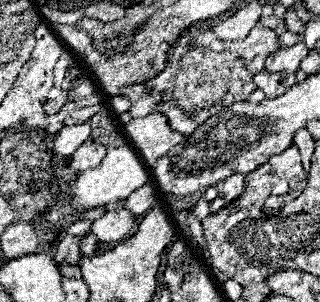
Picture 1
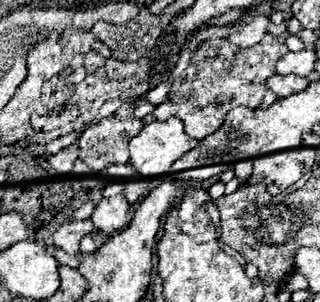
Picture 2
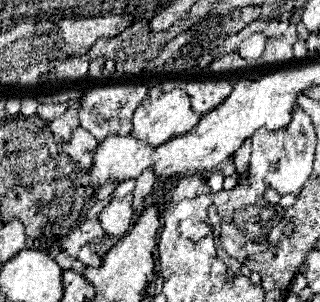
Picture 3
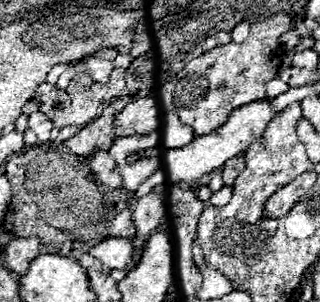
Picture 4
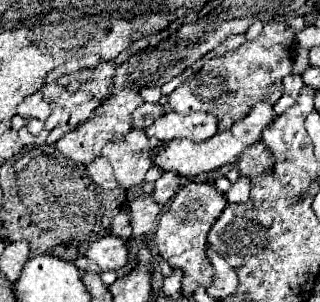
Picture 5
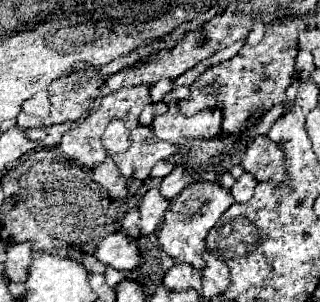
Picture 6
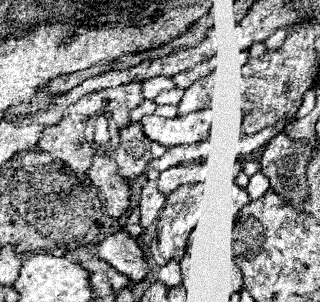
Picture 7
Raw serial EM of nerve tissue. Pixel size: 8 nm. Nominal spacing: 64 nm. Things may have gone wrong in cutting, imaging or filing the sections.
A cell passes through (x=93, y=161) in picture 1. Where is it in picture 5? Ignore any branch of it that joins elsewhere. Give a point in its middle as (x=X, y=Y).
(x=100, y=170)

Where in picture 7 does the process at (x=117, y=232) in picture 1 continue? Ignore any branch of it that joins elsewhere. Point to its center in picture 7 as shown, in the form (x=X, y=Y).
(x=151, y=202)

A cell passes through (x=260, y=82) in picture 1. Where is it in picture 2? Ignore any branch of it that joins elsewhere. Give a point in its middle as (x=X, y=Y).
(x=284, y=86)

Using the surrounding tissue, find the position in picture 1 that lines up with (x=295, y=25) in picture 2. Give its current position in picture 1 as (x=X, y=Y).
(x=289, y=17)

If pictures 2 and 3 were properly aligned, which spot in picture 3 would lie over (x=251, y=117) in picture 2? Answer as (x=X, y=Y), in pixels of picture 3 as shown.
(x=248, y=86)

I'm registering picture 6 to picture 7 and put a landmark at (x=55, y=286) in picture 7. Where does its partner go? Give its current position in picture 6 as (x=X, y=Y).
(x=69, y=286)

